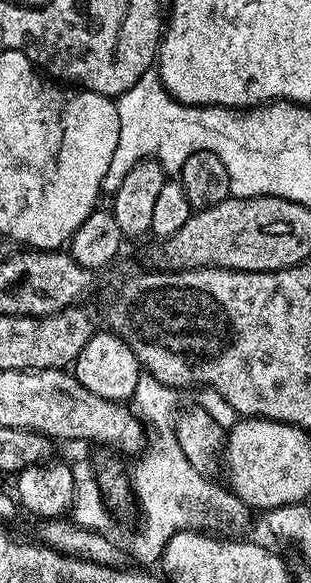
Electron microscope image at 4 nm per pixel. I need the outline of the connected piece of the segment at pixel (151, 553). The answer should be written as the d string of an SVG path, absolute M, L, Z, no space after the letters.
M142 371L133 397L129 400L131 411L147 429L143 453L129 472L134 499L136 496L145 518L139 532L131 540L131 552L143 566L156 565L162 559L164 548L173 534L207 530L215 518L219 518L219 527L227 526L235 534L243 534L239 532L245 532L251 526L252 509L241 502L228 487L211 484L213 482L200 475L181 451L175 432L177 396L179 394L176 389Z

